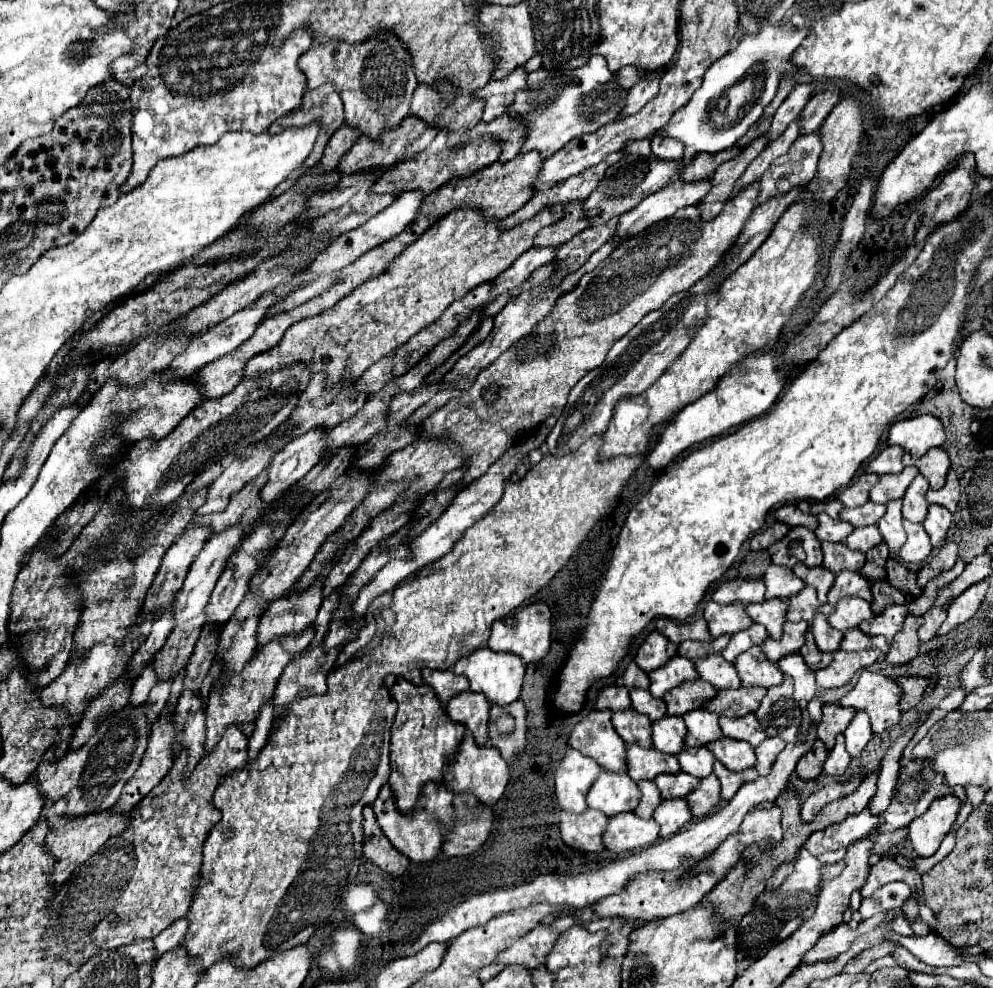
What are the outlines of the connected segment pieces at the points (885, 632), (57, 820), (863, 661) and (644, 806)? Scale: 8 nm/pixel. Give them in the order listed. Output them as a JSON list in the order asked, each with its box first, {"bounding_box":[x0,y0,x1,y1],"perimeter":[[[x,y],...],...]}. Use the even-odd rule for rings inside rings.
[{"bounding_box":[860,604,908,642],"perimeter":[[[890,604],[884,614],[876,616],[874,620],[870,622],[862,622],[860,624],[860,630],[868,636],[884,636],[888,642],[892,642],[892,638],[898,634],[898,630],[902,628],[902,622],[906,618],[908,610],[906,606],[896,606],[896,604]]]},{"bounding_box":[44,800,130,886],"perimeter":[[[58,800],[54,804],[50,804],[44,810],[44,818],[50,826],[48,836],[46,836],[46,850],[58,860],[54,866],[54,874],[50,876],[50,884],[52,886],[60,886],[66,882],[66,878],[74,872],[74,868],[78,868],[80,864],[84,864],[92,854],[96,854],[108,838],[118,836],[120,832],[124,832],[130,826],[130,814],[112,814],[112,812],[100,812],[100,814],[90,814],[90,816],[82,816],[82,818],[66,818],[64,816],[64,808],[66,808],[66,800]]]},{"bounding_box":[816,650,884,688],"perimeter":[[[838,650],[838,652],[834,652],[834,660],[830,662],[830,666],[816,672],[816,682],[822,688],[844,686],[852,680],[852,676],[858,670],[862,670],[862,668],[866,668],[882,658],[884,658],[882,652],[844,652],[844,650]]]},{"bounding_box":[634,780,662,820],"perimeter":[[[642,780],[642,782],[638,782],[638,786],[642,790],[642,802],[640,802],[640,806],[636,808],[634,814],[640,816],[640,818],[644,818],[644,820],[650,820],[652,814],[654,814],[654,810],[656,810],[656,806],[662,802],[662,796],[656,790],[656,784],[654,782]]]}]

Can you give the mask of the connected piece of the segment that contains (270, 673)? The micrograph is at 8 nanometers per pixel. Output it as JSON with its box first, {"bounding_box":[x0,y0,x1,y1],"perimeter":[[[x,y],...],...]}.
{"bounding_box":[204,628,314,754],"perimeter":[[[306,628],[300,636],[282,636],[282,638],[276,638],[272,642],[260,646],[260,650],[250,658],[250,662],[244,666],[244,670],[240,674],[228,676],[226,688],[210,692],[210,700],[208,700],[208,708],[206,708],[204,754],[210,754],[210,750],[214,750],[214,746],[220,742],[224,730],[230,726],[242,728],[242,734],[246,734],[248,738],[252,736],[260,708],[272,698],[274,686],[276,686],[282,670],[286,668],[286,662],[290,662],[290,658],[294,658],[294,654],[298,654],[298,650],[308,648],[312,638],[314,638],[314,628]]]}

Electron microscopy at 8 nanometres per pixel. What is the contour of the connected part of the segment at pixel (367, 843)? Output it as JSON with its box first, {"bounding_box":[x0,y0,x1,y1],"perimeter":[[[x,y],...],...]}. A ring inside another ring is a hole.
{"bounding_box":[364,806,410,876],"perimeter":[[[370,806],[364,810],[364,856],[392,876],[404,874],[410,864],[410,860],[394,850],[390,840],[382,834],[382,828],[378,826]]]}

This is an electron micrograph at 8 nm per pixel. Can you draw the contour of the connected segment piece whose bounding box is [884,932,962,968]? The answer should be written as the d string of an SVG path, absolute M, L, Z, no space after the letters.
M890 932L890 934L886 934L884 940L898 942L900 946L908 948L918 960L926 962L928 966L946 966L946 968L950 968L950 966L960 966L962 964L962 958L960 958L958 950L934 932L930 932L928 936L916 936L916 934L902 936L902 934Z

